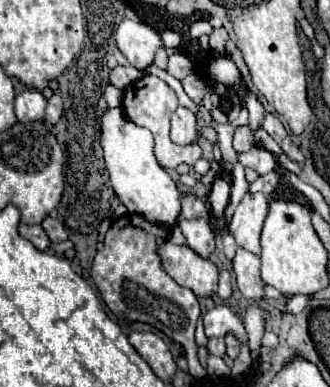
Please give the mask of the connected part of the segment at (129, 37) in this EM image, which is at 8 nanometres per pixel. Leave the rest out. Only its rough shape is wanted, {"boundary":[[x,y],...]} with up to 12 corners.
{"boundary":[[125,18],[117,48],[139,70],[163,46],[157,30]]}

